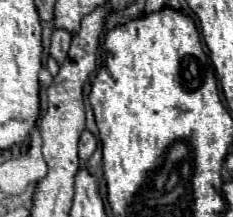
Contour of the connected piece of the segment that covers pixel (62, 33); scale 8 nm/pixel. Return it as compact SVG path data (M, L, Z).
M55 28L51 36L51 56L61 64L67 58L67 50L71 44L71 34L63 28Z

